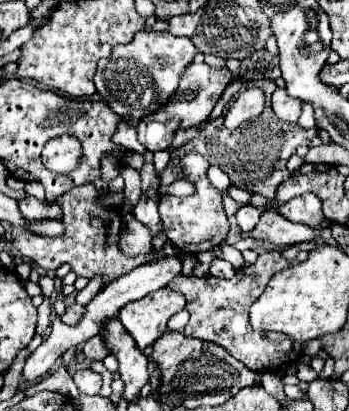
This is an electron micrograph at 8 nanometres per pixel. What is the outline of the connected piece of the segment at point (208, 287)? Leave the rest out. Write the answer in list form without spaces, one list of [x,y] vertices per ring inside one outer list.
[[[275,249],[275,251],[261,253],[253,265],[239,269],[231,279],[217,279],[217,277],[199,279],[199,277],[185,277],[185,275],[175,277],[175,281],[171,281],[169,287],[185,295],[187,299],[185,309],[191,315],[183,333],[187,337],[213,341],[225,347],[237,361],[245,363],[251,371],[259,371],[259,373],[285,371],[291,363],[295,365],[297,359],[301,359],[303,355],[303,345],[299,341],[293,341],[285,333],[255,333],[255,329],[251,329],[251,323],[249,323],[249,307],[257,299],[257,295],[265,291],[269,279],[277,271],[299,263],[305,257],[307,257],[307,251],[299,251],[297,259],[287,261],[283,257],[283,251]]]

